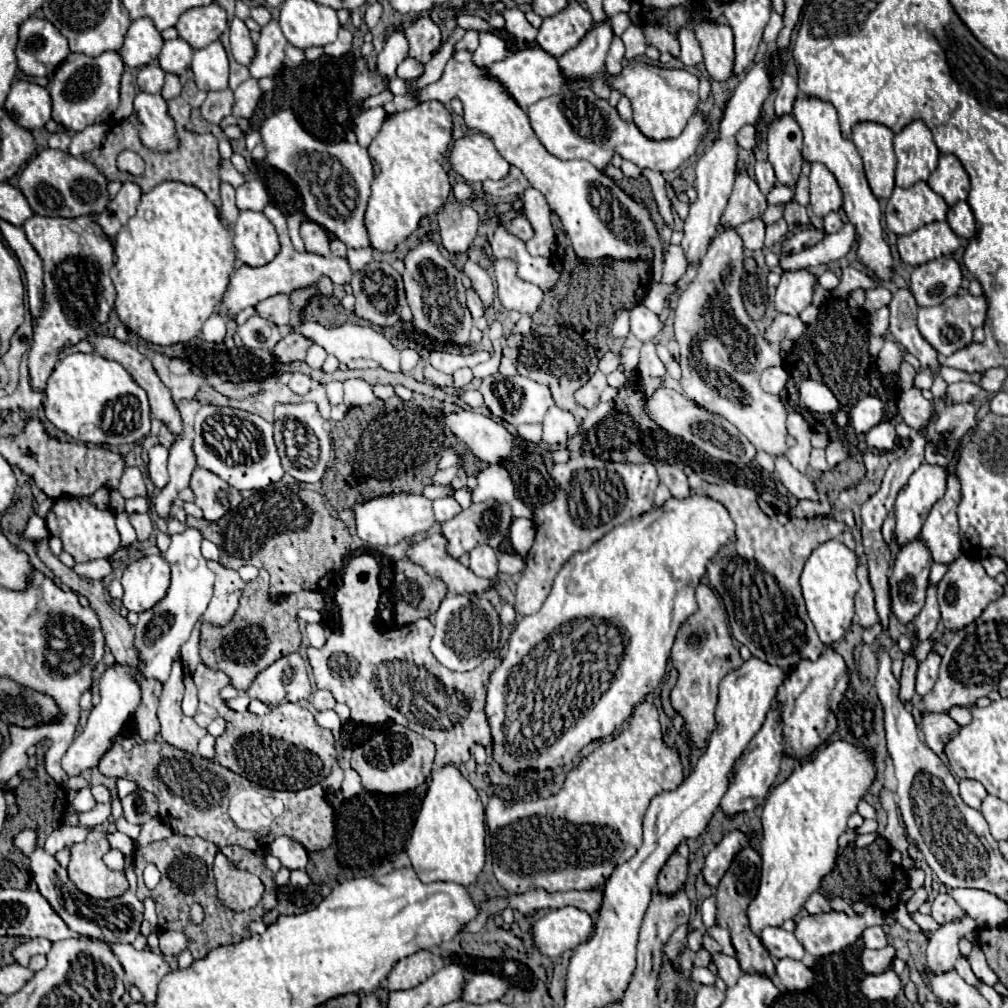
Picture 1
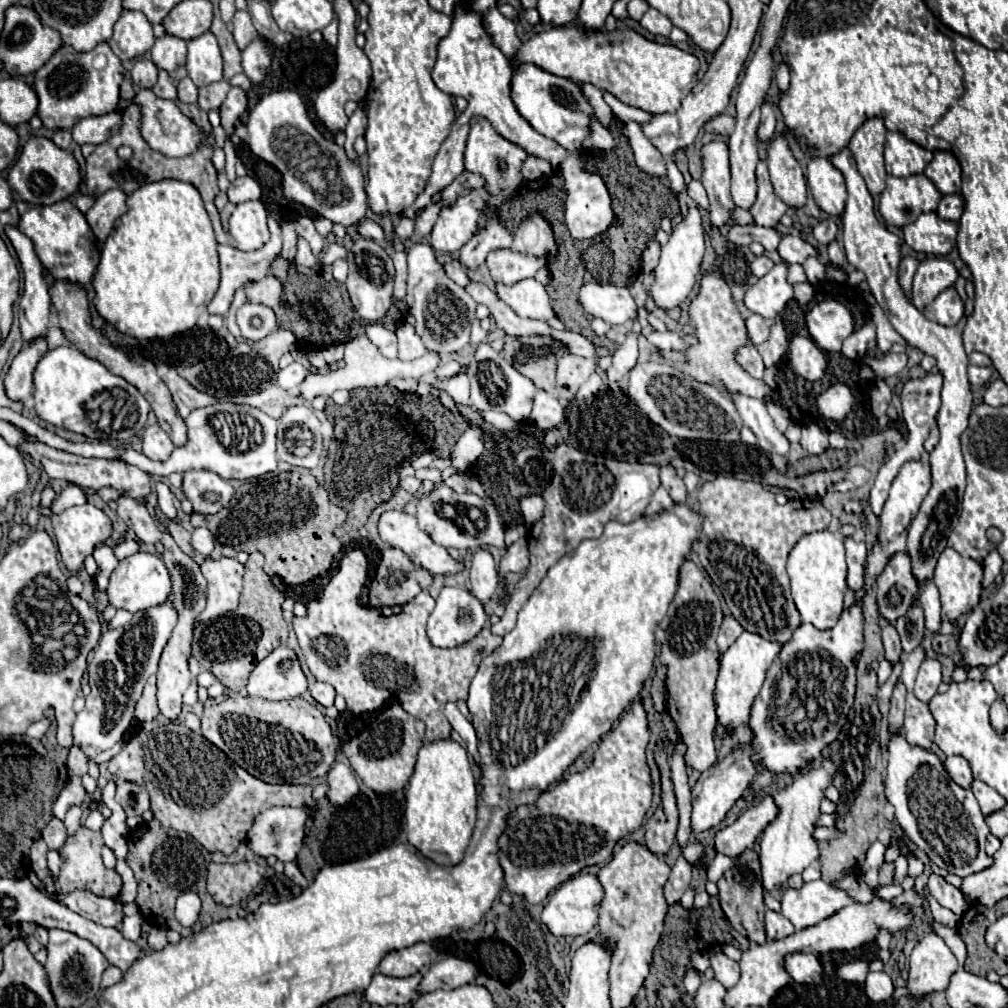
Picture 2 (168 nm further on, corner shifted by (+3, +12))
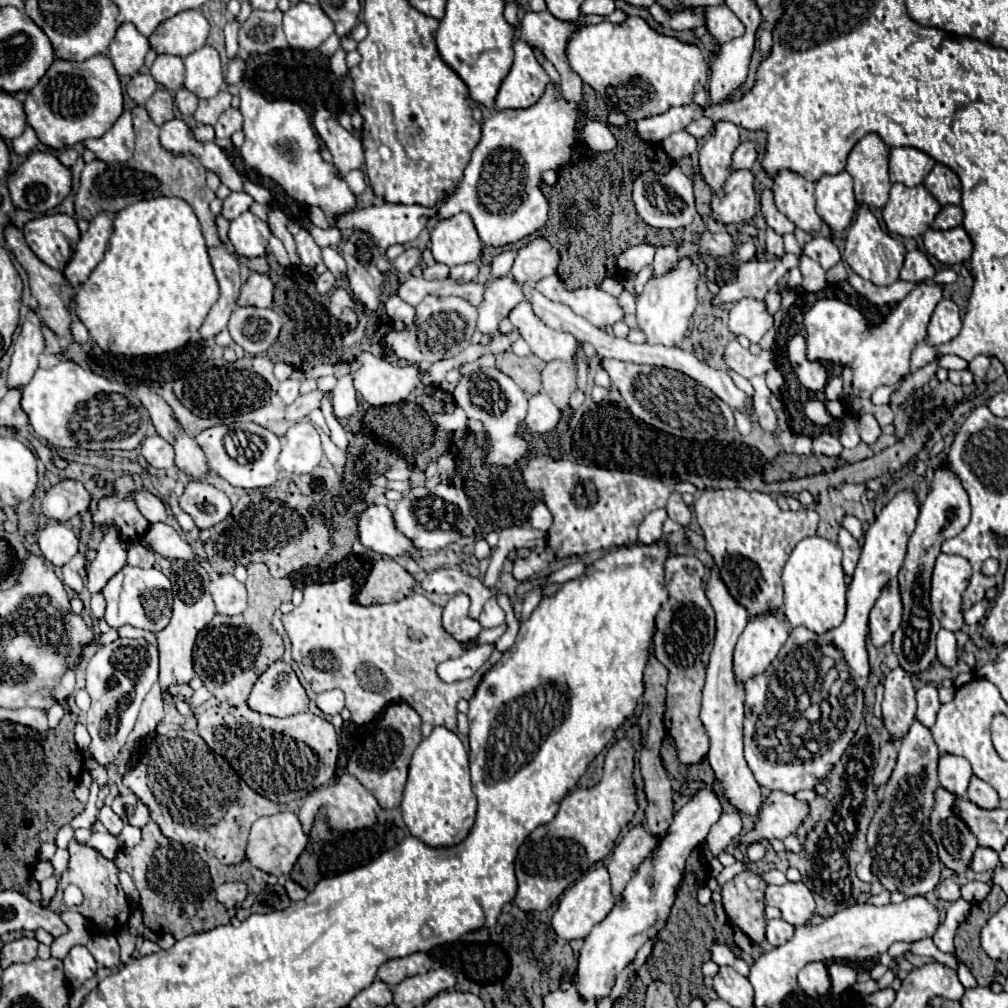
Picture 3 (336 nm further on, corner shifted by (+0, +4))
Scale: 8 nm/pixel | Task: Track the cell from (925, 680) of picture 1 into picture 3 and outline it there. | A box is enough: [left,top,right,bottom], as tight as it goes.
[917,684,939,728]

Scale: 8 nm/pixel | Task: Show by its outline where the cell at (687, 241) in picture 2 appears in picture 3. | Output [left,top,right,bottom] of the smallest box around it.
[637,260,699,346]

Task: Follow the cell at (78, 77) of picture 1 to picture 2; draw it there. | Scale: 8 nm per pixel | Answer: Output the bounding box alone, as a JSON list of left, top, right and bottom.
[34,42,122,130]

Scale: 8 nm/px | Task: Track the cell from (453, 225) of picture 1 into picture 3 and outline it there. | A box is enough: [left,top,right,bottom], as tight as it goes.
[431,212,481,268]

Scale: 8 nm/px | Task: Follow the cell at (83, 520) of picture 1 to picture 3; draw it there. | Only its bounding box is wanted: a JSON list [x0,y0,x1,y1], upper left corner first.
[63,554,85,594]

